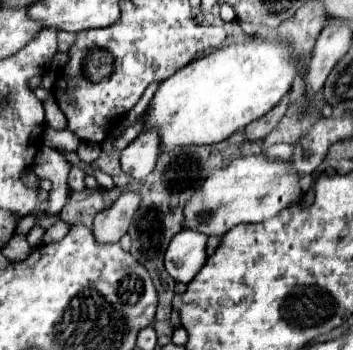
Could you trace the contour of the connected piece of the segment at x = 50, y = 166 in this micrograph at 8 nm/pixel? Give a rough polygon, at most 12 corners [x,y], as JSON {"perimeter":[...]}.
{"perimeter":[[44,146],[32,164],[52,189],[44,216],[56,216],[68,198],[70,162]]}

